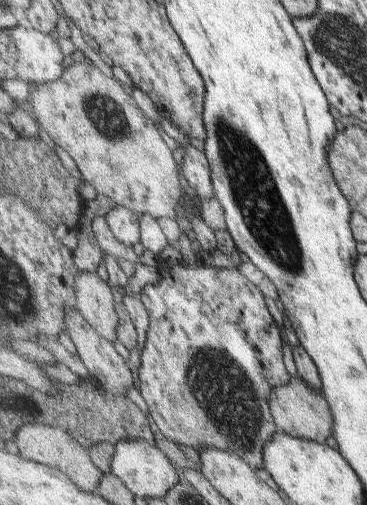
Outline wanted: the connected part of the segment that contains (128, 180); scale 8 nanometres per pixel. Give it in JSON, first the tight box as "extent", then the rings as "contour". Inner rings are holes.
{"extent":[29,62,184,222],"contour":[[[88,62],[77,63],[67,68],[66,72],[63,74],[63,77],[59,77],[54,81],[46,81],[46,83],[38,83],[36,89],[30,93],[29,100],[32,107],[32,112],[34,113],[38,124],[53,140],[56,147],[62,147],[62,149],[66,149],[66,151],[72,155],[72,159],[76,161],[76,167],[78,167],[78,169],[82,172],[82,179],[87,181],[97,194],[109,198],[116,203],[116,205],[133,209],[139,214],[150,213],[151,215],[158,215],[161,213],[164,215],[164,217],[174,219],[175,222],[182,221],[181,208],[182,197],[184,194],[182,193],[182,183],[180,183],[181,162],[178,162],[178,156],[172,153],[173,146],[170,144],[170,141],[162,132],[159,125],[154,123],[152,119],[144,117],[144,113],[142,113],[142,111],[136,111],[136,109],[140,109],[140,107],[136,105],[134,97],[132,97],[132,94],[129,92],[128,88],[118,82],[114,76],[108,77],[106,73],[102,73],[100,70],[100,65],[94,66]],[[158,203],[164,203],[164,205],[166,205],[161,212],[155,209],[158,207]]]}

